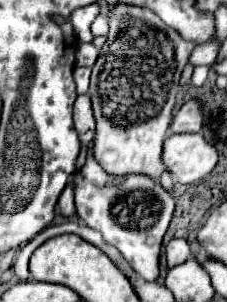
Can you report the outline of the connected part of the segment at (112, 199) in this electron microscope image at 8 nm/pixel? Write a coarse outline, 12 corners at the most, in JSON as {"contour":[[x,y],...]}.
{"contour":[[94,141],[72,181],[78,217],[158,281],[176,205],[148,175],[116,181]]}

